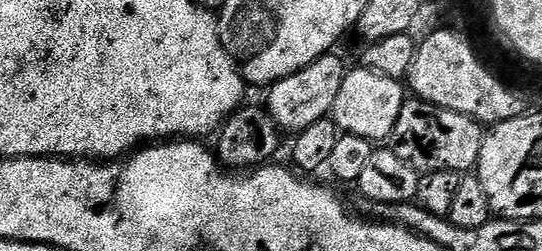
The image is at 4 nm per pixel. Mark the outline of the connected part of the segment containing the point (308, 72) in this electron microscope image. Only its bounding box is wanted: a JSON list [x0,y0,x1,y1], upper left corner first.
[267,52,347,136]

